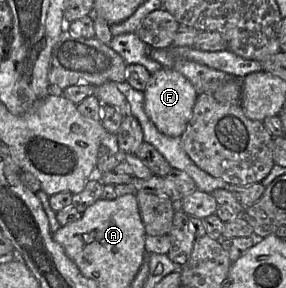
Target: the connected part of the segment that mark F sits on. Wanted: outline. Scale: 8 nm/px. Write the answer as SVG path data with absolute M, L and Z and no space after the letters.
M162 67L151 74L150 81L143 91L144 111L156 128L170 137L180 137L185 131L193 113L197 92L195 86L173 68Z

